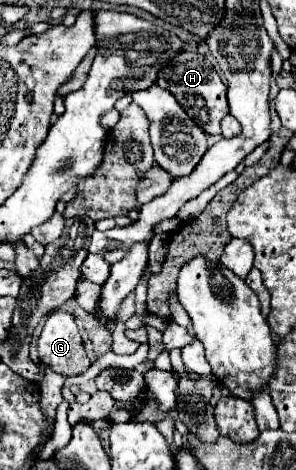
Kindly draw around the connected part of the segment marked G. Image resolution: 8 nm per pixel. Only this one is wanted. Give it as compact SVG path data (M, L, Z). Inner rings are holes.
M55 312L47 318L37 340L37 352L45 366L65 378L79 376L91 366L75 320L67 312Z

